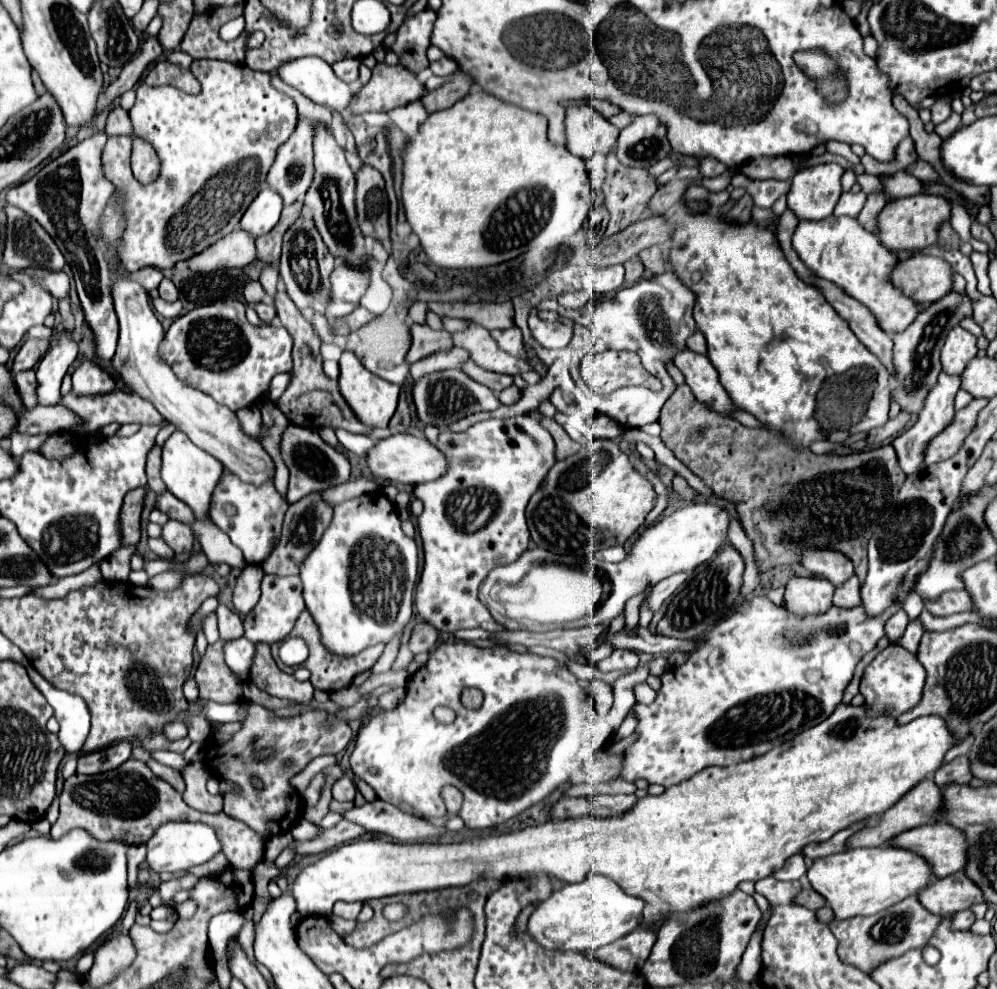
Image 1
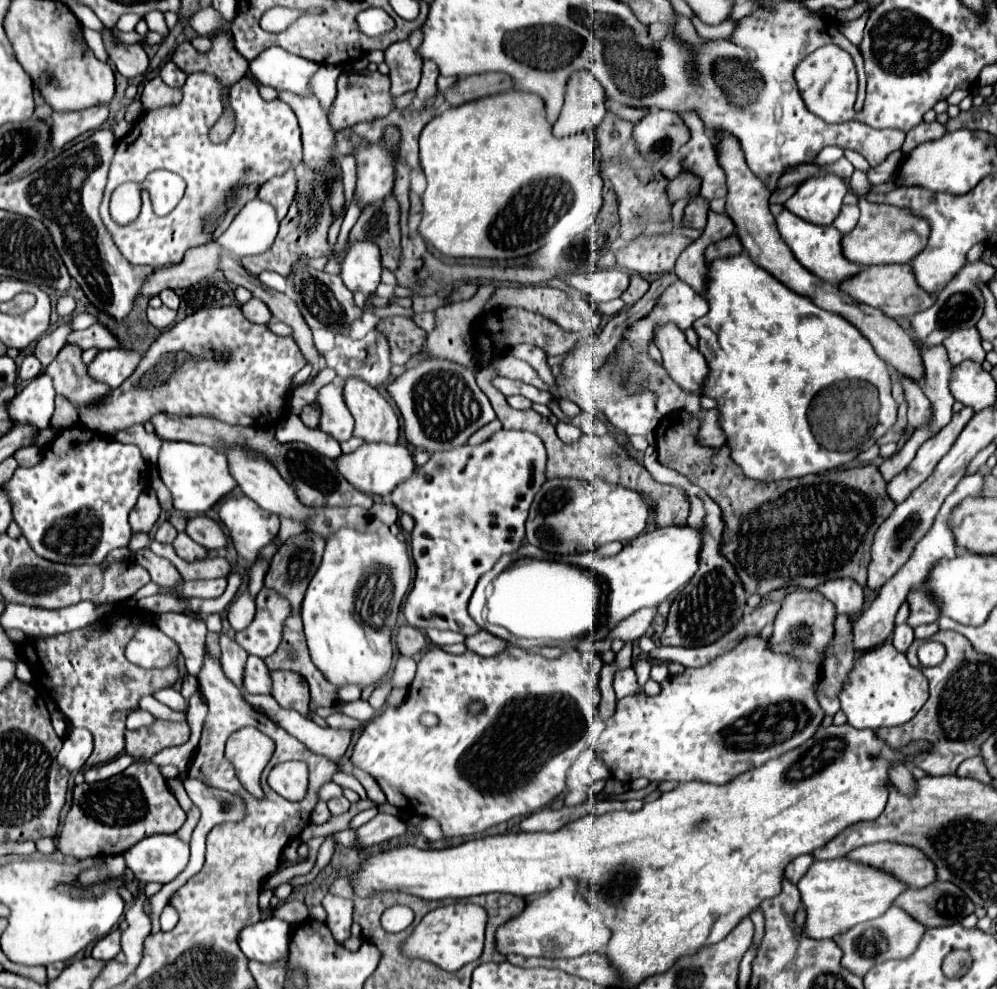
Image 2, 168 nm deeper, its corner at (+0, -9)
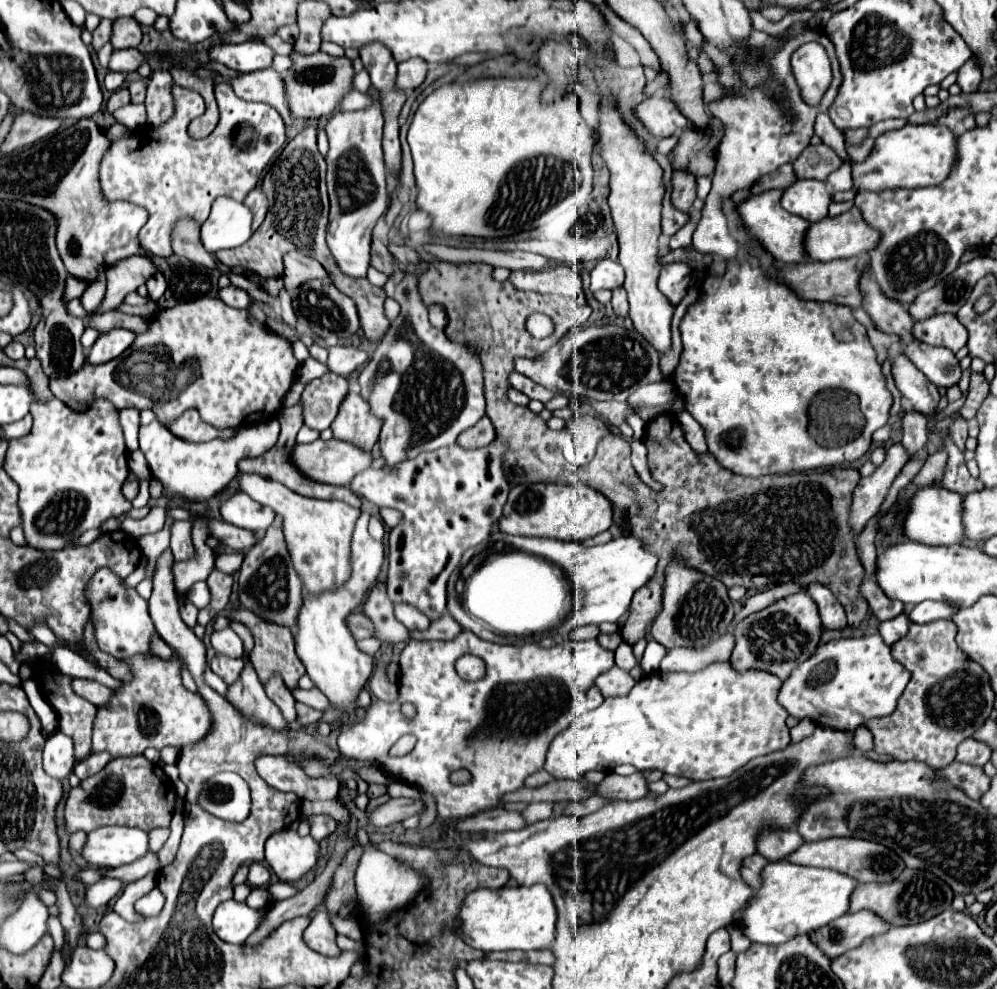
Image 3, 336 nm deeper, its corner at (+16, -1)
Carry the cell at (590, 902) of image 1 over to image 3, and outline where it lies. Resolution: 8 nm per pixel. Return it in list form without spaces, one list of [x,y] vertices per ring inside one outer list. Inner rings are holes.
[[[516,885],[500,889],[478,889],[472,891],[464,905],[460,905],[458,929],[474,949],[488,951],[508,951],[508,949],[550,949],[556,933],[556,907],[546,885]]]

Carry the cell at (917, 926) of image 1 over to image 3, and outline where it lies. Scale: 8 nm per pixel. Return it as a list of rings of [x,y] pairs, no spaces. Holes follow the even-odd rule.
[[[858,911],[858,913],[846,913],[844,917],[824,925],[822,929],[816,929],[810,935],[812,943],[818,945],[818,949],[834,959],[842,953],[858,947],[866,937],[874,937],[878,933],[888,931],[890,925],[884,923],[878,915],[872,911]]]

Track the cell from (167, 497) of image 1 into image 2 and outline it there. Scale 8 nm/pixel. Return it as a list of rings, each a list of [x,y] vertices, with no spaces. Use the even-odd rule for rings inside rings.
[[[204,515],[188,517],[186,519],[186,533],[188,533],[188,537],[192,537],[196,543],[200,543],[206,549],[222,549],[230,543],[226,539],[226,535],[222,533],[220,525]]]

